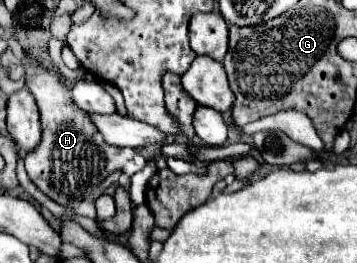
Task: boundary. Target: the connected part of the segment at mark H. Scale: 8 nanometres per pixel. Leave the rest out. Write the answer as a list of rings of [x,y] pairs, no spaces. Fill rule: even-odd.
[[[25,49],[21,55],[21,63],[25,67],[27,89],[33,93],[39,105],[41,125],[43,125],[43,139],[31,153],[25,155],[25,169],[31,181],[47,197],[51,197],[63,207],[75,209],[89,195],[91,187],[99,185],[113,171],[133,175],[141,167],[145,167],[147,159],[141,157],[137,149],[131,149],[131,147],[121,149],[105,143],[103,135],[97,131],[89,115],[77,105],[73,105],[69,85],[55,69],[49,69],[47,65],[37,63],[35,59],[29,57]]]

